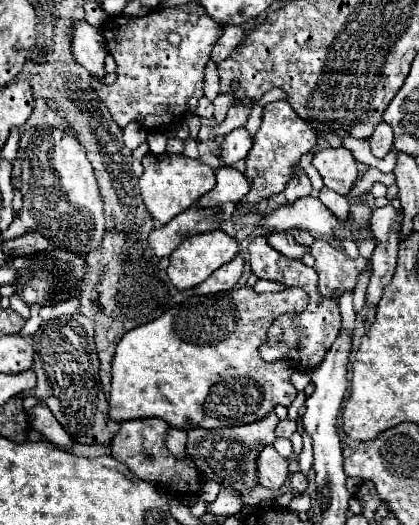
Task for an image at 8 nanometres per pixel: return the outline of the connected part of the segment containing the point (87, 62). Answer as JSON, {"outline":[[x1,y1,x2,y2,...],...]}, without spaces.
{"outline":[[75,23,73,27,73,57,77,63,81,63,91,77,103,79,105,65,103,59,107,55,105,49,105,37,101,31,89,23]]}

